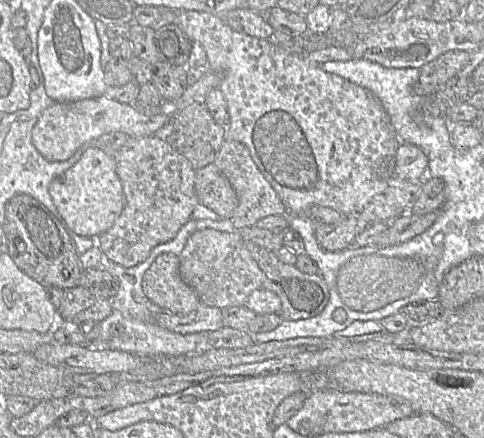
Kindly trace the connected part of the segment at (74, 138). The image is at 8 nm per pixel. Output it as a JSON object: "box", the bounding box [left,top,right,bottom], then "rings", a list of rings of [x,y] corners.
{"box":[32,96,170,161],"rings":[[[100,96],[75,102],[54,102],[40,115],[32,130],[32,142],[48,161],[65,161],[78,149],[85,148],[101,135],[122,132],[130,137],[151,136],[160,129],[170,115],[145,116],[131,104]]]}

